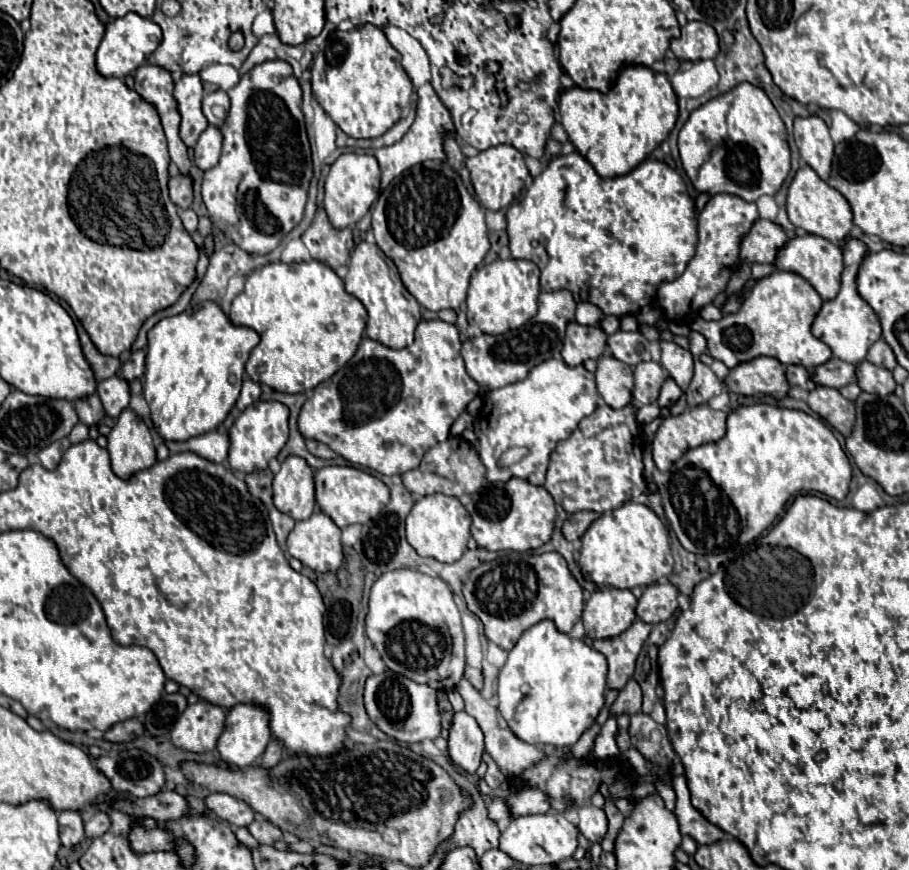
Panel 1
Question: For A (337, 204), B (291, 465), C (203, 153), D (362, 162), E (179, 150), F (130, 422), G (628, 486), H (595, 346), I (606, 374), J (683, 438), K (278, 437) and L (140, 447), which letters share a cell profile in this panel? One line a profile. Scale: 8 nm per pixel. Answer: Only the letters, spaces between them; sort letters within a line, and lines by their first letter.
A D
B
C
E
F L
G
H
I
J
K

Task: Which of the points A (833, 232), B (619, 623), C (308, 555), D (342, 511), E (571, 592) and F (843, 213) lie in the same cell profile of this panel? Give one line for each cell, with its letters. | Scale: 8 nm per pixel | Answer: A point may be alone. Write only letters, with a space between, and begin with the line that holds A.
A F
B
C
D
E

